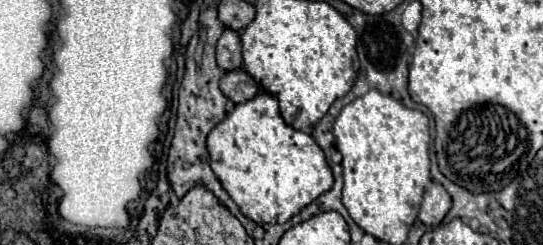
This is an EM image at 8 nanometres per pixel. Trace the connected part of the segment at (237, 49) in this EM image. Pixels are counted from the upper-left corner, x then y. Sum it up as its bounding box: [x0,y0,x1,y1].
[216,30,242,72]

